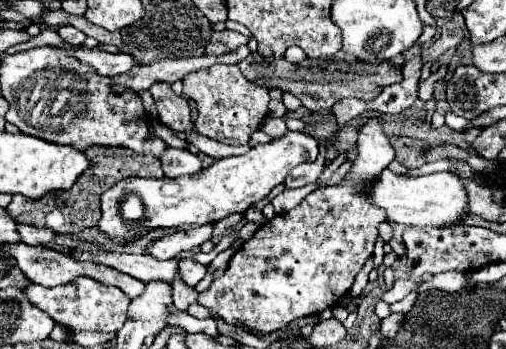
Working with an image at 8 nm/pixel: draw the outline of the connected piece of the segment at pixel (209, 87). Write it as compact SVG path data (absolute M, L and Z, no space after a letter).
M215 65L187 73L183 79L183 95L197 105L195 131L225 145L245 145L253 131L269 115L269 89L259 87L243 77L237 65Z

